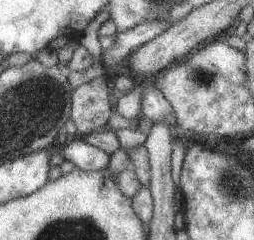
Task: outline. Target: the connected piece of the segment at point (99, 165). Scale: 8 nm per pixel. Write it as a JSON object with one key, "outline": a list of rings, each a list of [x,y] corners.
{"outline":[[[68,140],[66,141],[58,153],[64,155],[64,160],[71,161],[75,168],[86,172],[98,171],[107,167],[110,161],[110,155],[106,155],[104,151],[86,143],[84,140]]]}

